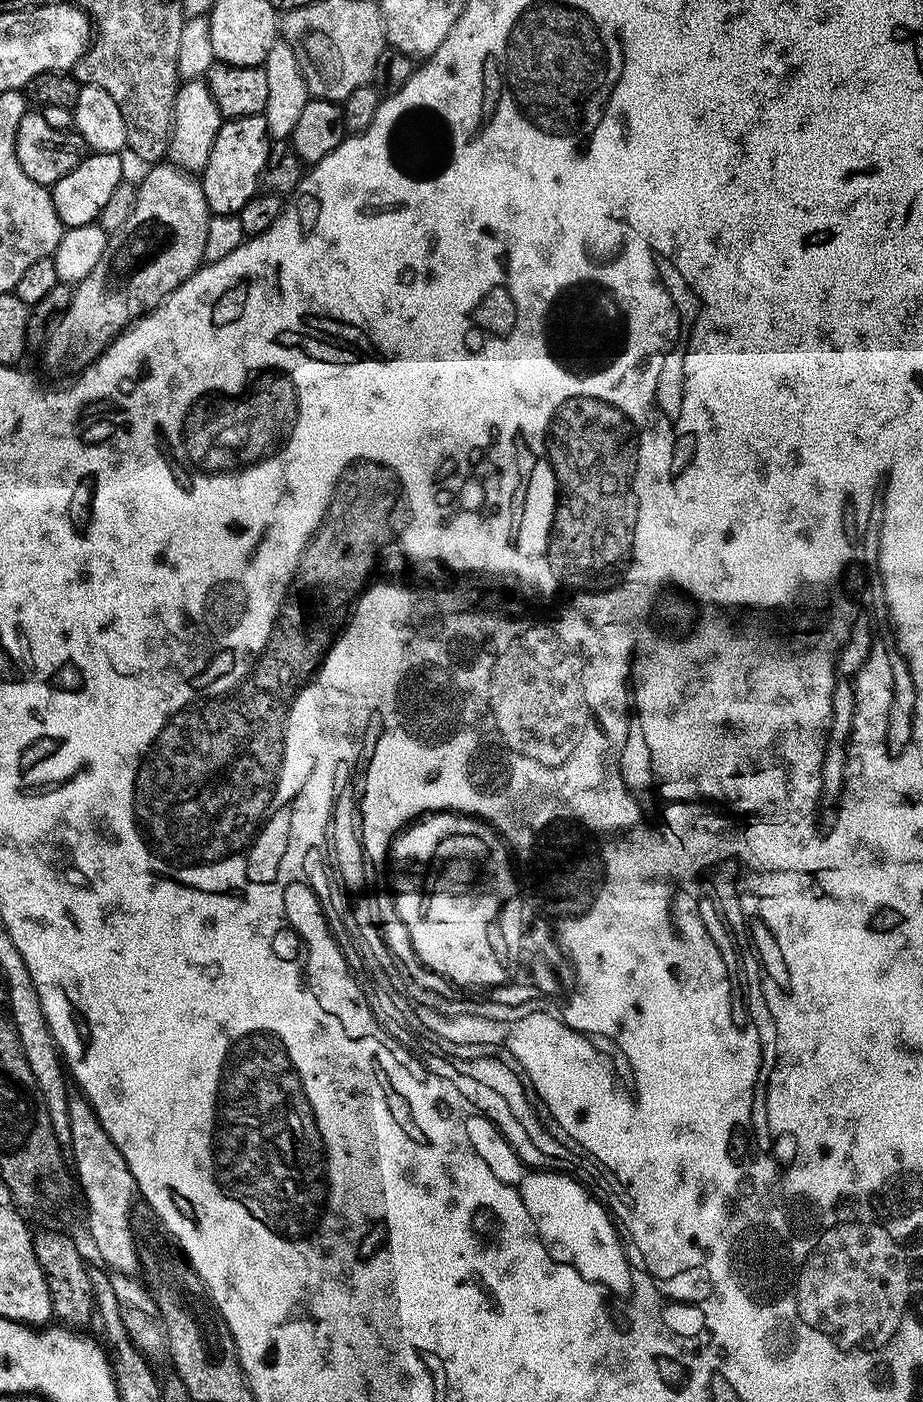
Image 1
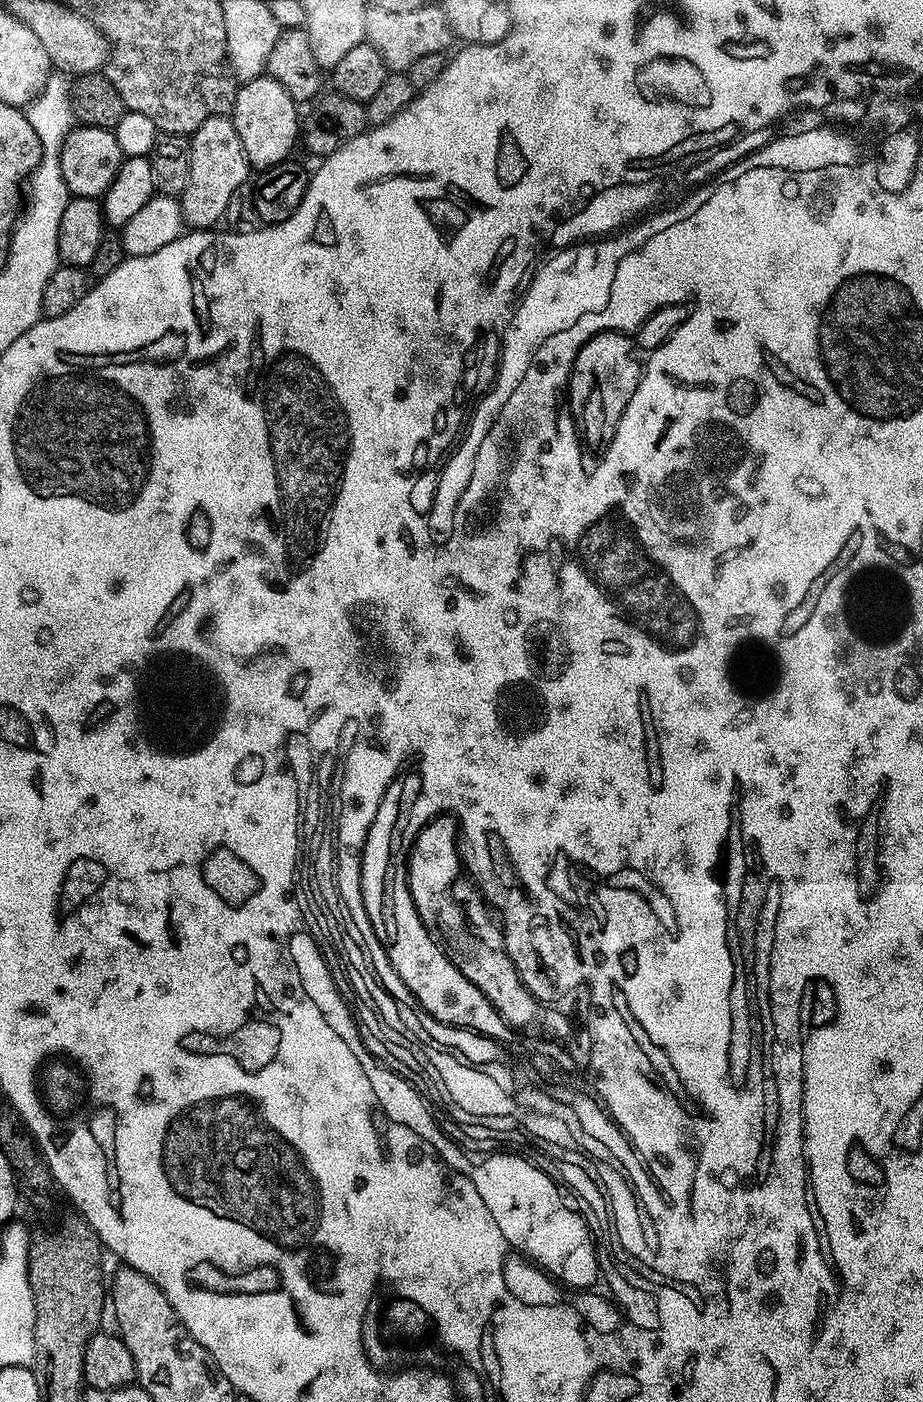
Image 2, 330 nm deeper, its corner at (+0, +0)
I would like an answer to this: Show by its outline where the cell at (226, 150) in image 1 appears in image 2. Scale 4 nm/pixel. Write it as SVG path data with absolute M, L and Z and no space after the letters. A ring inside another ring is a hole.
M265 74L243 81L237 87L230 119L238 134L238 142L242 142L244 157L253 169L263 170L281 164L293 155L292 147L295 144L297 147L302 132L302 116L296 111L296 100L286 94L286 86L282 86L273 76Z

